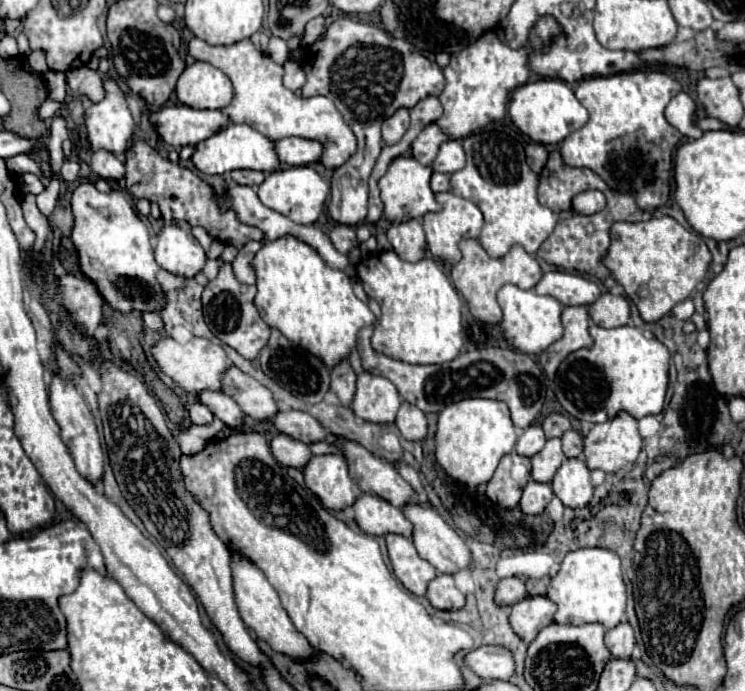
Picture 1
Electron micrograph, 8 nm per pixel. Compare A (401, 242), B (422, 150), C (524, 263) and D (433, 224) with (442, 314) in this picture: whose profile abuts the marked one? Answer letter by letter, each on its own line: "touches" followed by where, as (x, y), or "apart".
A: touches (407, 260)
B: apart
C: touches (456, 288)
D: touches (438, 257)

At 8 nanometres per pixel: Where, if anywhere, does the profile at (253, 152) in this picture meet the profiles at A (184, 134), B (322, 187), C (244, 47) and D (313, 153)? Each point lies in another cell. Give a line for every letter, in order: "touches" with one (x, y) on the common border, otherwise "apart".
A: touches (213, 134)
B: touches (274, 171)
C: touches (256, 129)
D: touches (278, 155)

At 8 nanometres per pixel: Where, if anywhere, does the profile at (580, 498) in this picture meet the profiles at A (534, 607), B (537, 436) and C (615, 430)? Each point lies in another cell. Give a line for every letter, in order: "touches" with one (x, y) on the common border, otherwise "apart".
A: apart
B: apart
C: touches (585, 463)

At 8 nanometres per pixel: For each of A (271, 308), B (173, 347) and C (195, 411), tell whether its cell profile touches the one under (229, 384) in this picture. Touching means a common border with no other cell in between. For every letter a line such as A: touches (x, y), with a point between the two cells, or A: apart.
A: apart
B: touches (221, 376)
C: apart

